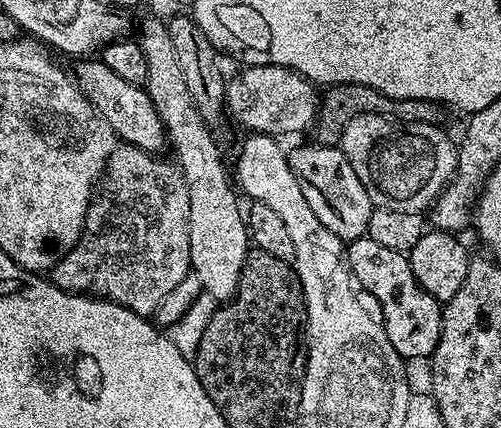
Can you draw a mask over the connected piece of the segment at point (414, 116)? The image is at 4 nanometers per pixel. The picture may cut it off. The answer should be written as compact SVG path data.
M342 84L327 87L321 95L319 109L314 123L316 130L315 141L319 145L335 145L340 141L346 124L356 115L380 114L383 118L393 118L395 122L425 122L431 126L440 126L443 123L445 107L439 102L418 100L417 98L394 98L368 85Z

